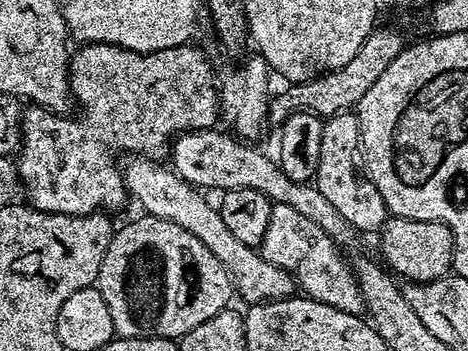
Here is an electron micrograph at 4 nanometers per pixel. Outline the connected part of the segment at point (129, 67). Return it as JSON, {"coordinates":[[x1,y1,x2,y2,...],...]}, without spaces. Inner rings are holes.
{"coordinates":[[89,42,80,45,78,49,79,51,76,54,74,51,69,58,69,77,71,79,71,92,74,101,77,103,77,110,79,106,79,118,56,116,53,111,47,110,43,106,28,105,21,114,21,141,17,151,17,169,19,171,22,193,27,193,26,201,35,210,53,212,54,214,68,214,69,216,112,212,111,210,119,210,126,202,129,202,127,186,123,182,123,171,118,165,115,167,115,146,119,150,132,150,132,155,135,156,156,160,166,159,173,139,187,131,208,129,207,106,215,108,219,105,217,78,214,78,206,56,195,47,195,44,161,48,161,52,149,52,148,54,133,52,132,50,126,50,120,46,105,44,104,42]]}

